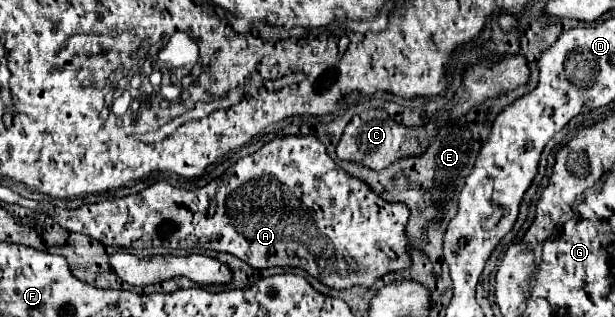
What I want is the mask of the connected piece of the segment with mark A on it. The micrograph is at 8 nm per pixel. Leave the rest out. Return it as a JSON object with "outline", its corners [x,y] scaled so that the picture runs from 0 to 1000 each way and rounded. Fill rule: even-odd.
{"outline":[[[463,429],[434,448],[415,486],[385,505],[369,543],[330,593],[285,593],[272,574],[255,574],[233,606],[161,637],[141,644],[125,662],[99,662],[83,644],[70,644],[73,662],[99,719],[112,732],[128,732],[148,744],[167,776],[187,782],[252,782],[265,776],[272,789],[288,789],[291,776],[327,776],[350,795],[369,795],[411,845],[441,845],[463,839],[463,789],[470,770],[483,770],[480,795],[493,826],[493,845],[506,871],[512,864],[512,826],[519,839],[519,883],[545,915],[558,915],[567,902],[593,902],[603,909],[623,864],[639,852],[668,845],[665,801],[665,751],[662,751],[662,694],[665,656],[652,637],[629,637],[613,618],[600,580],[590,568],[567,555],[554,524],[548,524],[535,486],[528,454],[519,448],[515,429]],[[502,694],[515,694],[515,719],[502,707]]]}

